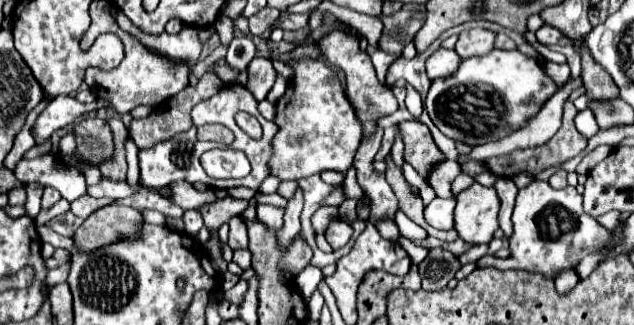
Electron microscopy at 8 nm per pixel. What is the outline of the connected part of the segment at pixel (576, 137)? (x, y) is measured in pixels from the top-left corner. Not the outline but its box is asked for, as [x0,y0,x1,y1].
[485,102,587,178]

